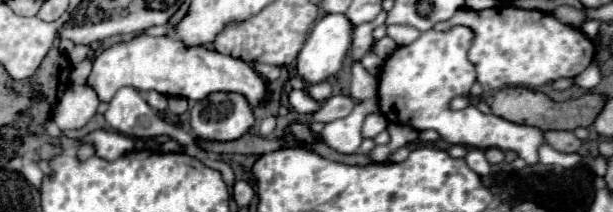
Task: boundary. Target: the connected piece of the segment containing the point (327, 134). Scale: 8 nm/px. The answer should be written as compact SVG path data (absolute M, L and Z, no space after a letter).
M375 97L359 101L349 117L343 117L325 125L325 129L321 131L323 141L339 153L357 153L363 143L363 135L361 135L363 121L367 115L377 111L379 111L379 105Z

